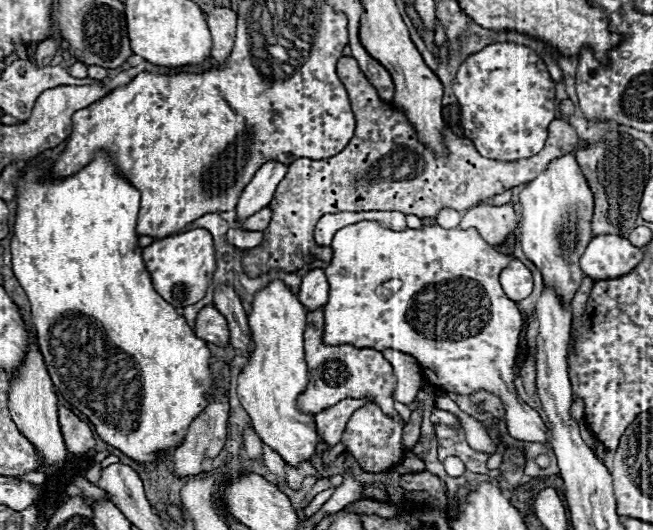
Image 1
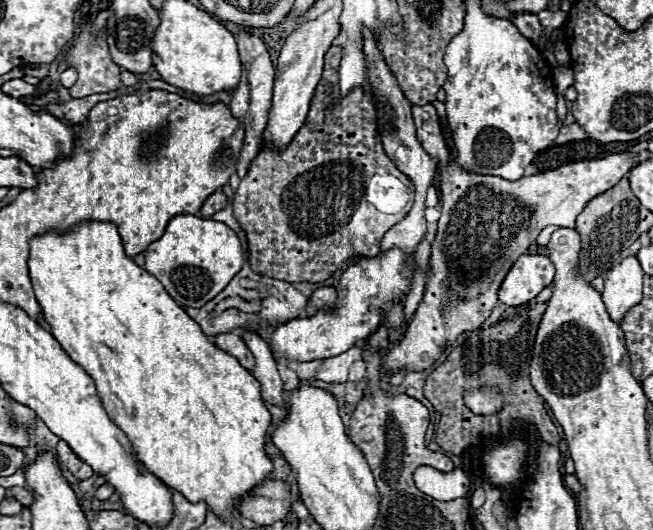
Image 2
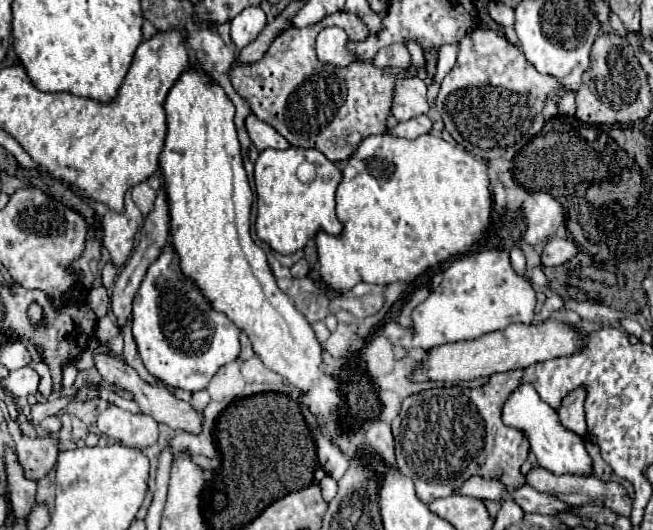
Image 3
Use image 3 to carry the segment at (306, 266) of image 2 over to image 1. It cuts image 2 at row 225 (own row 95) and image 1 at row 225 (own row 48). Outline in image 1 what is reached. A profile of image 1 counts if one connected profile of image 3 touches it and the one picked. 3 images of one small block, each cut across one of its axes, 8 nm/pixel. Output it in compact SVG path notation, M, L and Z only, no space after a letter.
M342 56L336 64L336 72L344 82L352 102L352 112L356 116L356 138L352 138L348 146L336 156L322 160L298 158L288 166L286 178L278 184L274 198L268 204L272 210L272 220L268 228L262 230L262 244L242 250L242 268L250 278L272 270L296 272L308 264L306 256L330 262L332 250L314 242L314 226L326 214L396 210L402 214L414 214L418 218L436 218L442 208L462 212L478 204L478 200L486 200L508 188L534 180L548 168L552 160L564 154L576 154L580 146L586 146L586 142L578 138L576 130L568 122L554 120L550 124L550 136L542 152L530 160L506 164L480 156L470 140L458 138L446 128L444 144L450 150L450 156L436 158L426 146L418 142L412 124L396 106L390 104L390 108L384 108L386 102L378 98L376 88L368 82L352 56Z

